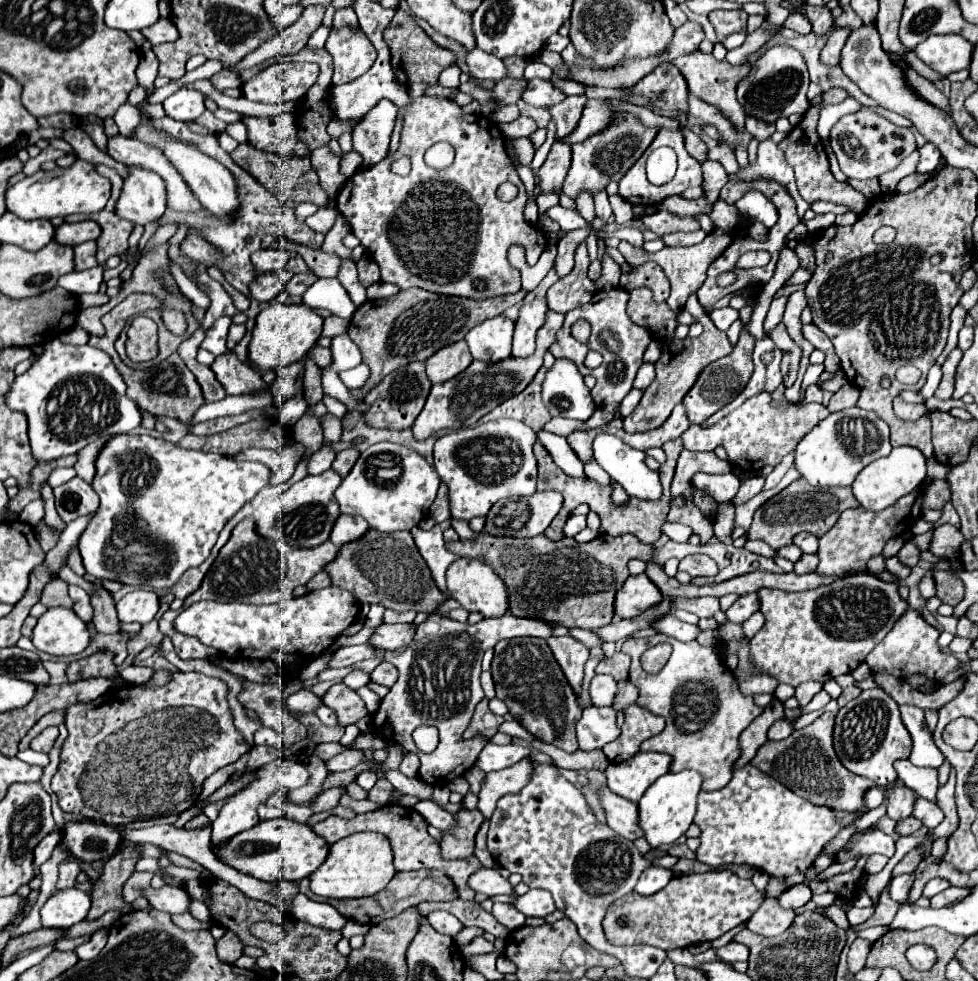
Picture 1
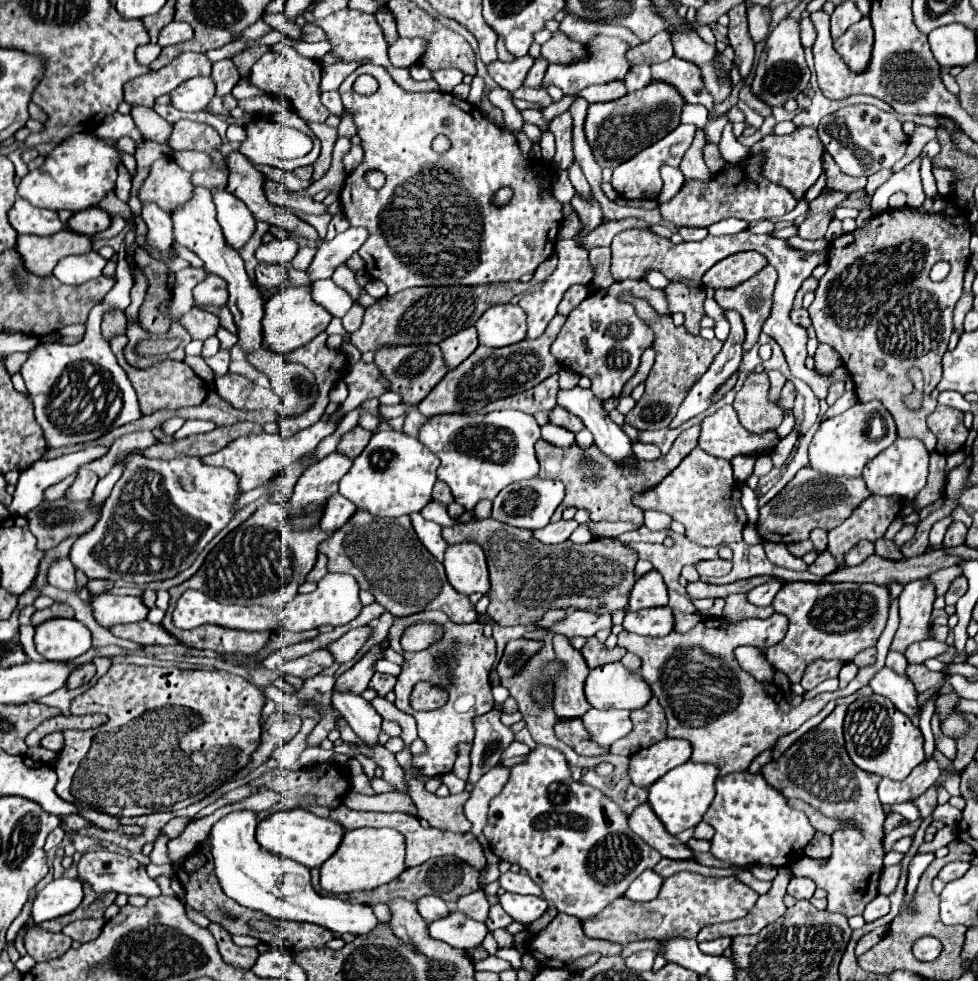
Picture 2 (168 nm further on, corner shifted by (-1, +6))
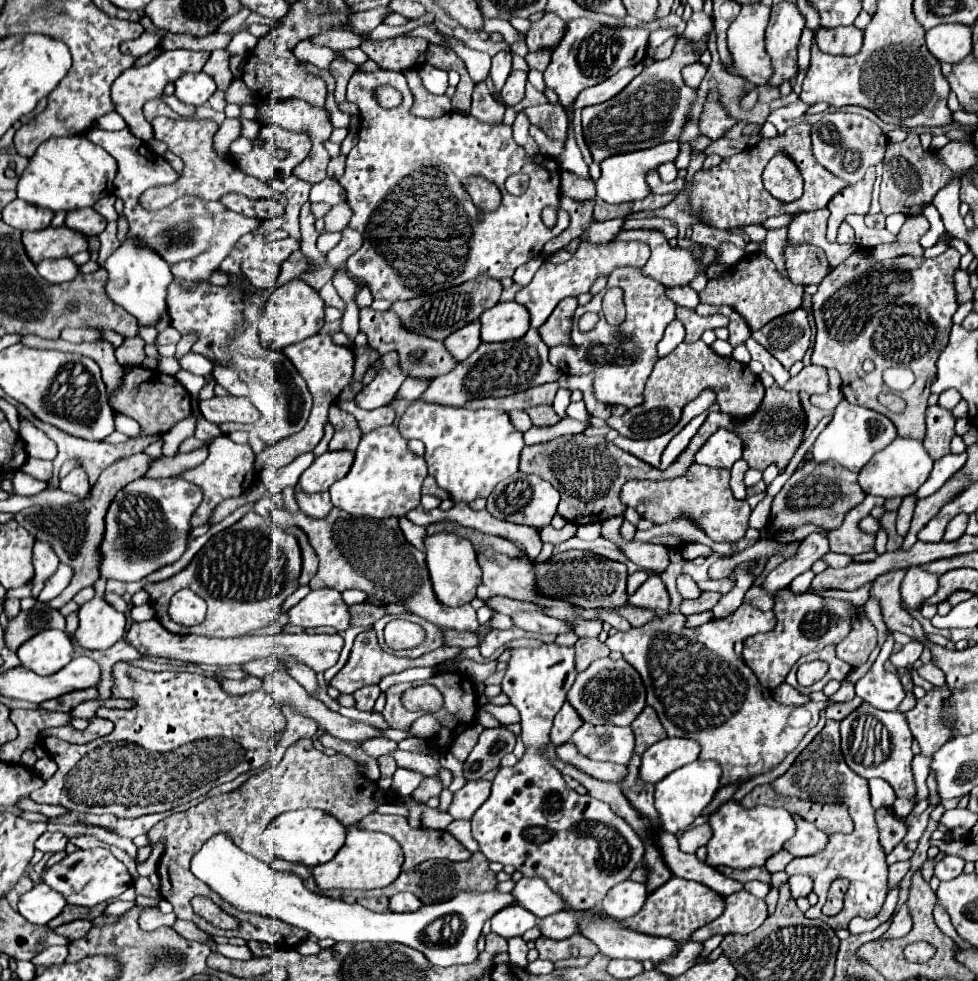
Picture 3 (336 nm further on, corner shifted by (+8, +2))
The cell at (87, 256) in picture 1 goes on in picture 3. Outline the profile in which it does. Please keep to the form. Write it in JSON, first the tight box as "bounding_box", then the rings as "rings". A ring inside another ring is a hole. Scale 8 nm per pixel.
{"bounding_box":[93,196,117,220],"rings":[[[105,196],[105,198],[101,198],[93,208],[105,218],[105,220],[117,220],[117,212],[115,212],[115,208],[113,208],[113,204],[115,204],[115,196]]]}

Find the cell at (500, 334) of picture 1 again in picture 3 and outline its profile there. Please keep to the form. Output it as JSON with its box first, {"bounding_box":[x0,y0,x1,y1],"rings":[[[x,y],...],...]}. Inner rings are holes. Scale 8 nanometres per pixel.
{"bounding_box":[481,302,529,342],"rings":[[[499,302],[481,314],[481,340],[505,342],[525,336],[529,330],[529,314],[525,306],[517,302]]]}

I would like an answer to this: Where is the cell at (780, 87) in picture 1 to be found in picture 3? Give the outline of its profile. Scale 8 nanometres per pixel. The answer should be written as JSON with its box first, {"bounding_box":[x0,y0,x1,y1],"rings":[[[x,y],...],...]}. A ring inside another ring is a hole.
{"bounding_box":[767,2,805,86],"rings":[[[779,2],[771,8],[771,20],[767,26],[767,52],[773,62],[773,76],[769,84],[781,86],[783,80],[797,76],[797,44],[805,28],[805,18],[797,4]]]}

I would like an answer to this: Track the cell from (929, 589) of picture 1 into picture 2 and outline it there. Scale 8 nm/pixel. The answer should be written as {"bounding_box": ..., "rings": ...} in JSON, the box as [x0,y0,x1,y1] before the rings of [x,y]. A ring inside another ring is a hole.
{"bounding_box":[928,566,958,596],"rings":[[[952,566],[952,568],[938,570],[936,574],[930,574],[928,580],[934,584],[934,588],[936,588],[936,596],[944,596],[946,590],[948,590],[948,586],[950,586],[950,582],[952,582],[956,576],[958,576],[958,570]]]}

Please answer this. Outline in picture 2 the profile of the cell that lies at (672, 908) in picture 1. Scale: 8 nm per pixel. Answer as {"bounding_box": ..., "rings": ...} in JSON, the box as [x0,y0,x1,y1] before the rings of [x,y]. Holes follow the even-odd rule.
{"bounding_box":[582,872,758,944],"rings":[[[678,872],[664,880],[660,894],[650,902],[628,902],[620,896],[610,902],[598,916],[582,922],[588,938],[602,938],[616,944],[628,944],[634,940],[668,940],[668,938],[696,938],[704,926],[744,918],[756,904],[758,894],[740,882],[736,876],[706,878],[696,872]]]}

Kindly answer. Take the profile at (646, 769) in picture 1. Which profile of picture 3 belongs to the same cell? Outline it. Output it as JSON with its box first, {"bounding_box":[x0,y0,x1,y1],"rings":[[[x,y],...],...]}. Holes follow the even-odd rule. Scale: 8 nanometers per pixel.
{"bounding_box":[641,738,699,782],"rings":[[[665,738],[655,742],[641,762],[641,778],[645,782],[659,782],[673,770],[699,758],[699,744],[687,738]]]}

